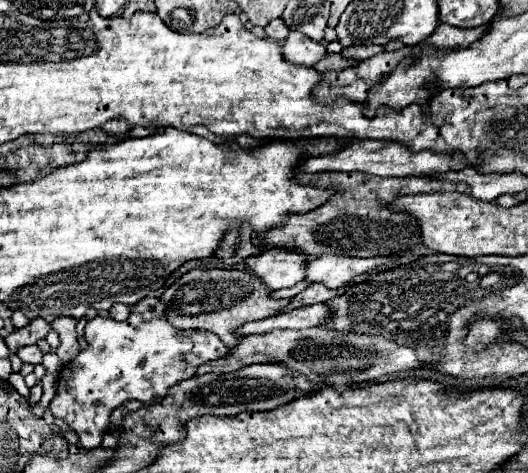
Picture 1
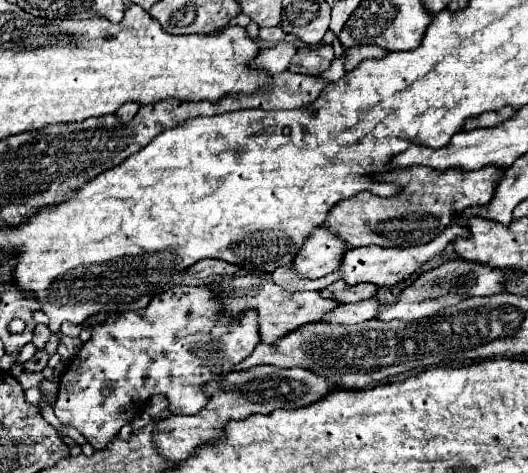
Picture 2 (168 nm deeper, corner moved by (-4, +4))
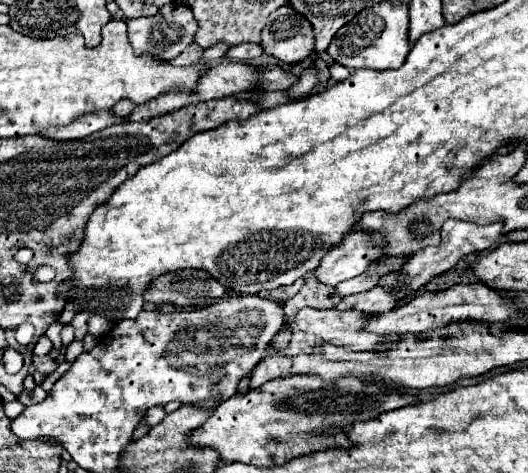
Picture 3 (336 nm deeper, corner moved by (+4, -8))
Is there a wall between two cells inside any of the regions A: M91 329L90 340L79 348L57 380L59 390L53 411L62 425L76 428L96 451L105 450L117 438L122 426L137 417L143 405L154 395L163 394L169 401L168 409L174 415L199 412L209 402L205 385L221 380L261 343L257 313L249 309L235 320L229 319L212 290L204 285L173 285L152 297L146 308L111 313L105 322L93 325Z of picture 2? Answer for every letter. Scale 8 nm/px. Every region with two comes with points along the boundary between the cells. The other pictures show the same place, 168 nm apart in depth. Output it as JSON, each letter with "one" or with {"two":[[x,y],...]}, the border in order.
{"A":"one"}

